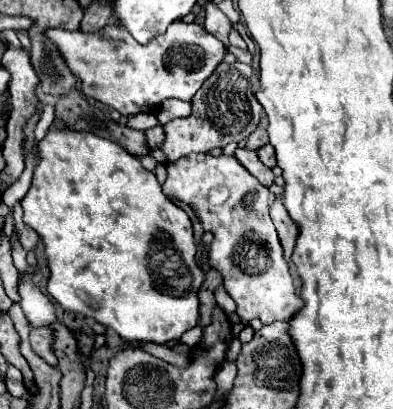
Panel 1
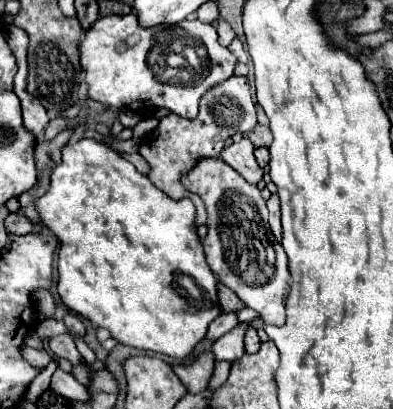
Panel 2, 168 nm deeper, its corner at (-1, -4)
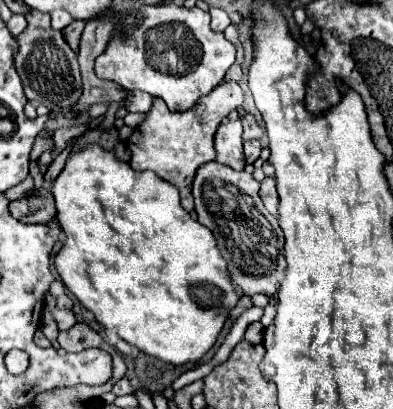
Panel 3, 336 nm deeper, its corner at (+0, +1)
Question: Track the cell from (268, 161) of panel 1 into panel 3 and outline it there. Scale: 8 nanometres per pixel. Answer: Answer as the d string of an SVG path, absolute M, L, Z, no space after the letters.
M250 140L250 142L244 142L244 160L246 164L252 164L258 156L260 156L260 142L258 140Z

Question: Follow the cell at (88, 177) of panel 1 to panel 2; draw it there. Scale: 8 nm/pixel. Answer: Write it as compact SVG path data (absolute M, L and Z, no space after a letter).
M81 139L75 145L65 145L61 149L61 163L57 167L53 167L49 179L51 179L49 189L43 197L39 197L35 201L35 209L41 217L41 223L47 225L49 231L59 239L59 285L57 285L57 293L59 293L63 305L69 307L71 311L75 311L77 315L89 319L91 323L107 329L111 333L111 337L123 345L145 349L145 351L155 351L155 353L165 353L165 355L177 357L177 359L189 355L193 351L193 347L205 337L209 323L221 313L219 303L217 303L217 287L215 287L217 279L213 277L213 273L205 261L203 247L197 239L197 231L193 225L195 205L189 199L173 201L171 197L161 193L161 189L157 189L149 181L149 177L141 175L125 157L121 157L111 147L107 147L105 143L95 141L95 139Z

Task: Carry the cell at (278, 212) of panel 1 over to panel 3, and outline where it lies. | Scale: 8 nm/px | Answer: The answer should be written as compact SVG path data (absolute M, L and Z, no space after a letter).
M264 178L260 184L260 198L270 214L278 214L278 192L276 192L276 180Z

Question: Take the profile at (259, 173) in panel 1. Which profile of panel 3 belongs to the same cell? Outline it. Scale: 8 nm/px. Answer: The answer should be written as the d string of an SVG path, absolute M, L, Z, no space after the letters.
M228 120L218 126L214 134L214 148L216 148L216 160L220 164L226 164L234 170L244 168L244 150L242 150L242 122Z

